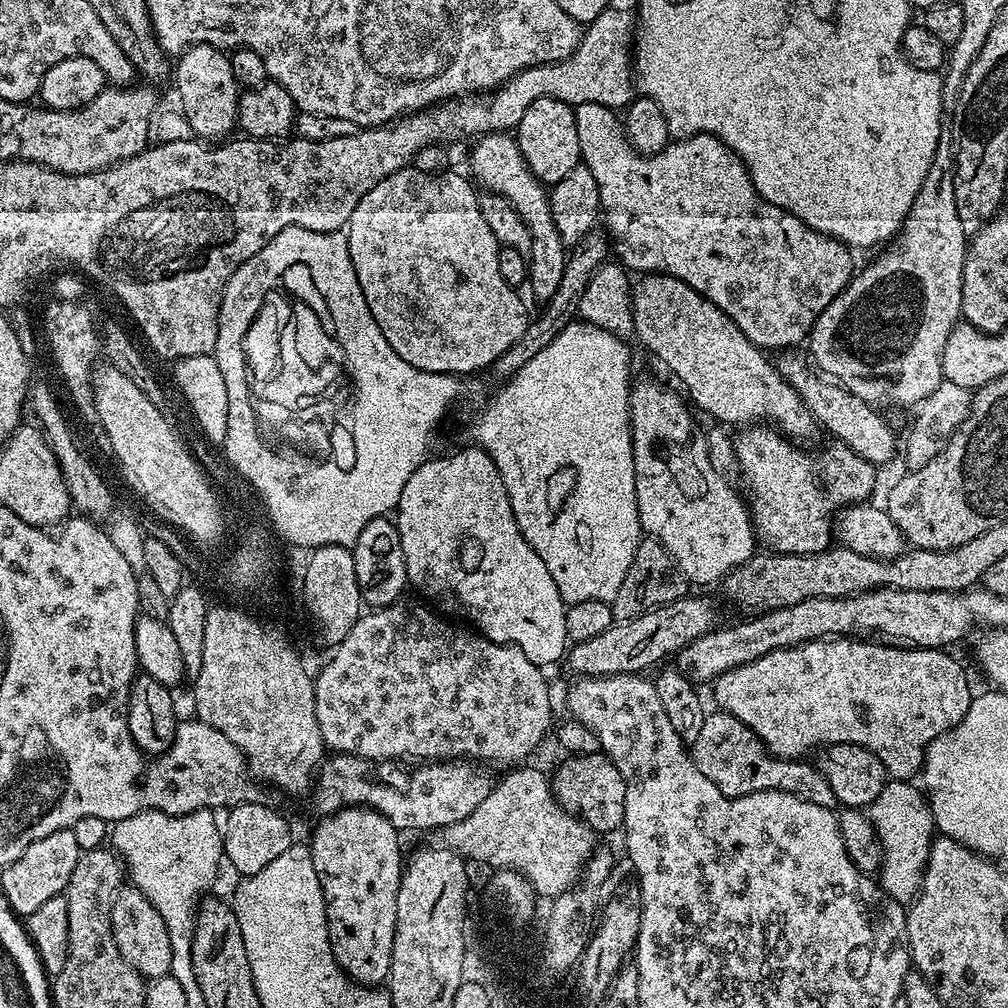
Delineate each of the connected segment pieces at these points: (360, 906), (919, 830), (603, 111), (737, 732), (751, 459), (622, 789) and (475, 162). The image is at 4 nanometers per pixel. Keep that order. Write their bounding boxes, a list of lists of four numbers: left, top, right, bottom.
[[310,806,401,986],[866,779,934,906],[575,104,854,350],[690,710,837,807],[732,426,877,556],[550,752,626,834],[472,132,566,302]]

